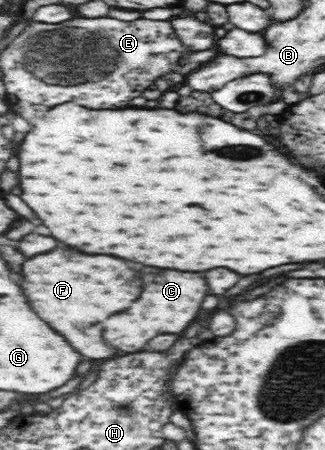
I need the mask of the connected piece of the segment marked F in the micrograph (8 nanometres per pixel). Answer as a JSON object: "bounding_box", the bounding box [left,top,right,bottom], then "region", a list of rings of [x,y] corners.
{"bounding_box":[20,249,140,359],"region":[[[54,249],[46,255],[36,255],[22,265],[20,287],[32,309],[60,331],[74,349],[90,359],[112,359],[116,349],[108,349],[102,339],[102,323],[106,317],[122,311],[140,295],[140,273],[130,269],[122,259],[112,255],[84,255],[74,249]]]}

